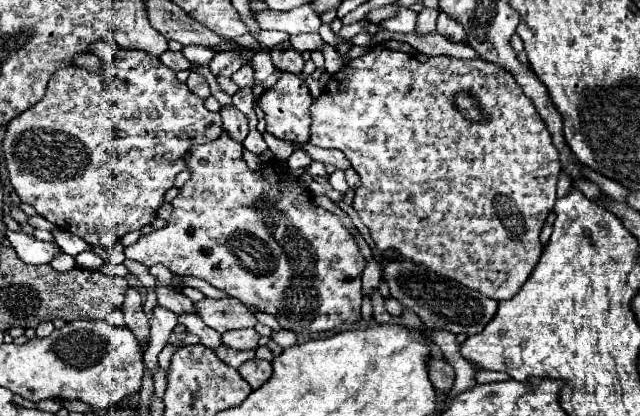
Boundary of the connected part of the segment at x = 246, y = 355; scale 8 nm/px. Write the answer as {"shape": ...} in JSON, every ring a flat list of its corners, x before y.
{"shape":[[220,346,220,350,216,350,216,354,232,368,240,368,242,362,252,360,254,358,254,350,232,350,228,346]]}

